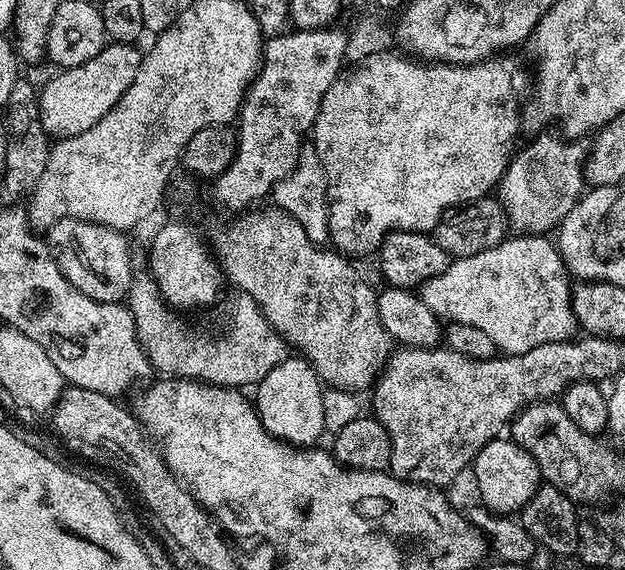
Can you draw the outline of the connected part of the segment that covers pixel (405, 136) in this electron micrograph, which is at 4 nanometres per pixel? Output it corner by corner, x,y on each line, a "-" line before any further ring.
386,48
348,65
337,76
337,80
333,80
327,93
325,109
313,127
313,145
319,151
319,158
323,165
327,167
327,195
331,201
329,208
330,245
334,249
347,256
374,255
379,245
385,240
385,236
391,231
415,230
419,234
434,231
435,225
440,222
451,206
472,202
490,195
498,187
503,178
503,171
506,170
517,150
515,141
519,138
519,93
526,86
528,89
529,86
529,74
526,74
513,59
503,57
507,56
492,56
483,59
482,62
470,64
429,62
416,60
406,53

